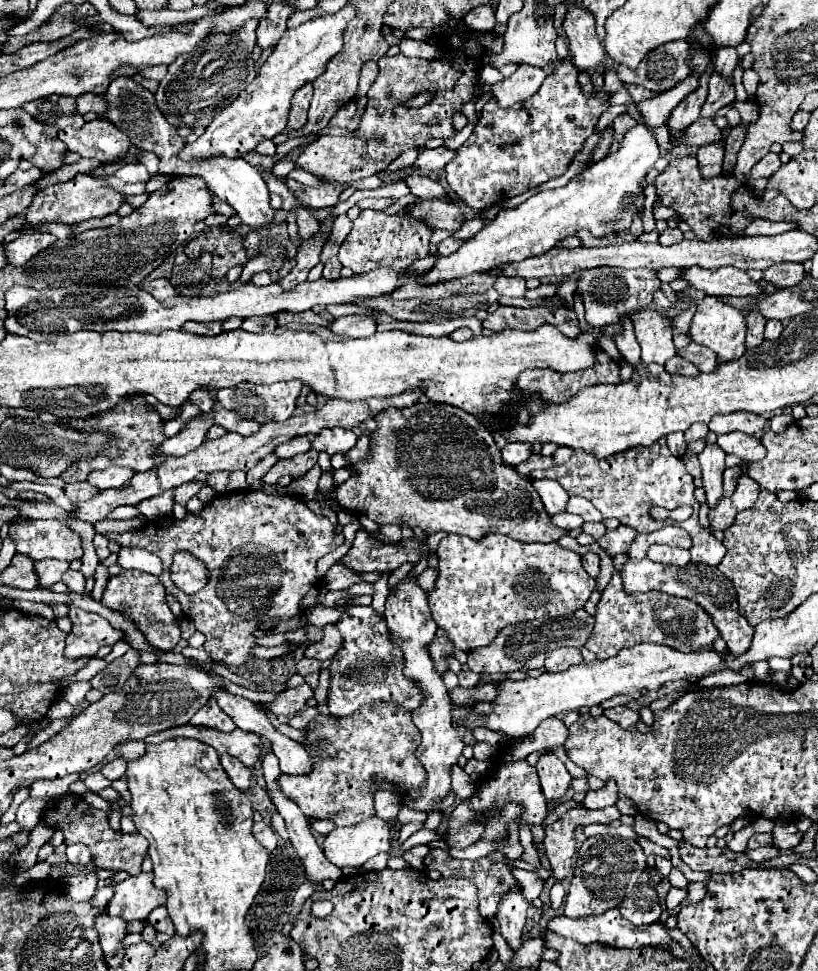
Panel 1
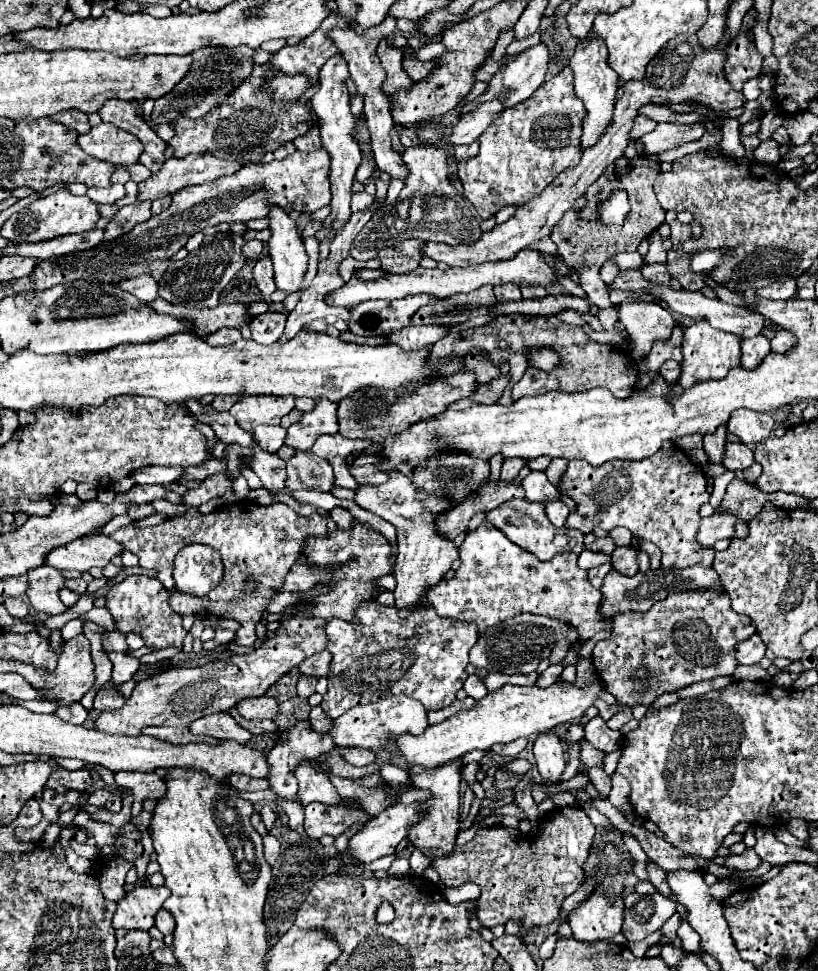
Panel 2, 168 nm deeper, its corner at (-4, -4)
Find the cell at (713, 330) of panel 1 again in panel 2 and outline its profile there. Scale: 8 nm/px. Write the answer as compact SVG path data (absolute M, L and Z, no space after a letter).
M696 322L688 328L684 328L684 340L682 340L682 354L684 360L680 364L680 378L672 384L672 392L668 398L680 396L686 388L694 386L702 380L718 380L728 374L728 370L740 366L740 338L736 334L728 334L722 330L712 328L708 322Z

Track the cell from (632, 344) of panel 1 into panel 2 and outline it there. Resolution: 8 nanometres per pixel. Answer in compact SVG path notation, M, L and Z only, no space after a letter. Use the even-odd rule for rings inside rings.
M620 156L616 162L612 162L612 166L608 166L608 170L604 170L604 174L600 174L600 178L586 190L586 194L574 202L574 206L568 210L568 214L564 214L564 218L556 224L556 230L552 230L550 234L564 262L568 262L570 266L578 266L580 262L584 262L584 270L580 270L580 286L586 292L588 300L600 306L602 312L598 314L598 318L610 332L614 332L614 324L618 322L618 310L612 306L608 298L608 288L600 280L600 268L606 260L612 258L612 254L636 250L644 238L648 238L656 228L665 223L666 211L656 202L656 194L652 190L652 184L658 174L660 164L652 158ZM612 190L626 190L632 208L624 224L610 228L602 222L596 222L596 206L600 206L600 202L604 202L604 198L608 198Z

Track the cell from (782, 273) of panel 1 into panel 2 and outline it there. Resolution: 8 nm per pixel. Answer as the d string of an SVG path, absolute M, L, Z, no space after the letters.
M792 278L756 290L756 298L766 298L766 300L790 300L794 294L796 294L796 280Z

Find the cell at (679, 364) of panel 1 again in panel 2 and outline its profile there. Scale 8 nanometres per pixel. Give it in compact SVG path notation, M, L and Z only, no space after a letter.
M666 360L662 366L660 366L660 374L662 378L668 382L668 384L674 384L680 376L680 364L676 360Z

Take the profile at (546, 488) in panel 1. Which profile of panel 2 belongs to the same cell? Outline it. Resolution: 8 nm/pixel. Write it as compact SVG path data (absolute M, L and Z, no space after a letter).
M530 472L522 480L522 488L526 492L526 498L534 500L534 502L556 500L558 498L558 490L548 482L548 478L546 478L544 472Z

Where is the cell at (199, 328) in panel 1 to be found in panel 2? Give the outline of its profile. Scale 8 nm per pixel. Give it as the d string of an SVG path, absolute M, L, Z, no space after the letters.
M236 328L218 330L218 332L214 332L214 334L210 334L210 336L206 338L206 342L208 342L210 346L228 346L228 344L238 342L238 340L242 340L242 334L240 334L240 330L236 330Z

